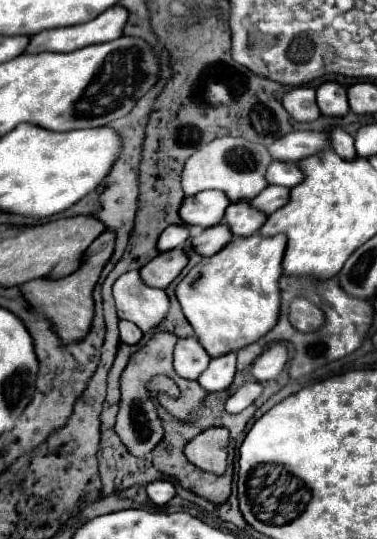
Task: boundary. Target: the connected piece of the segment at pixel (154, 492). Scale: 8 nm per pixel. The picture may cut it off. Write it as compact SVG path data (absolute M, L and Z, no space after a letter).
M155 480L155 482L147 484L147 494L153 504L163 506L175 496L175 486L169 480Z

